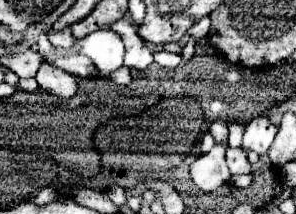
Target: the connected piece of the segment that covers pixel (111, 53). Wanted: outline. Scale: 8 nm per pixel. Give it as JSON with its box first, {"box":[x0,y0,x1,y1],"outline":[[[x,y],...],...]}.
{"box":[56,29,125,77],"outline":[[[101,29],[79,39],[73,49],[56,48],[56,53],[62,56],[83,53],[95,63],[99,77],[109,77],[113,71],[117,71],[123,65],[125,47],[123,47],[123,39],[115,31]]]}

